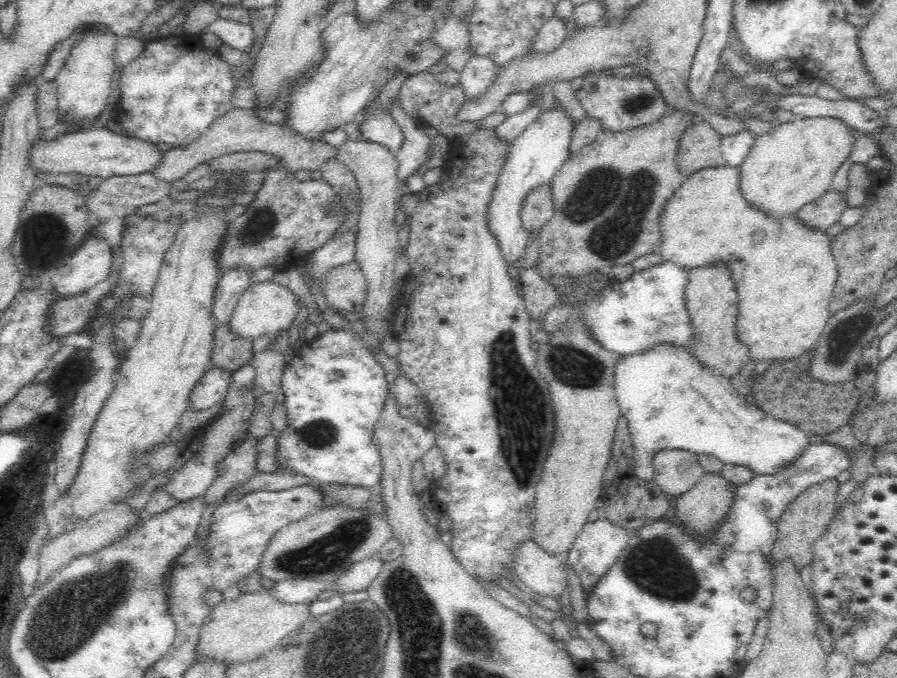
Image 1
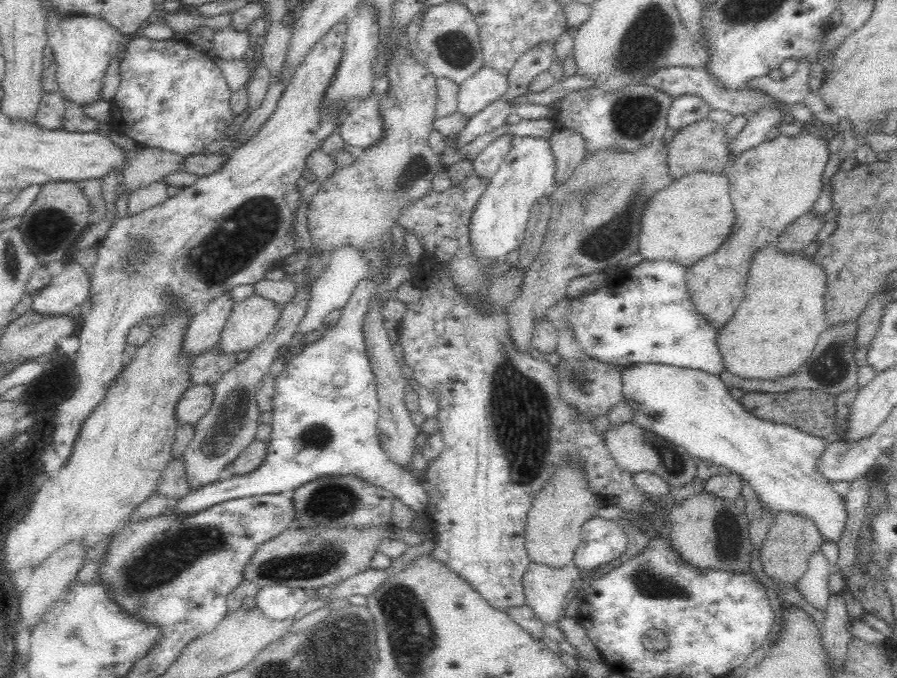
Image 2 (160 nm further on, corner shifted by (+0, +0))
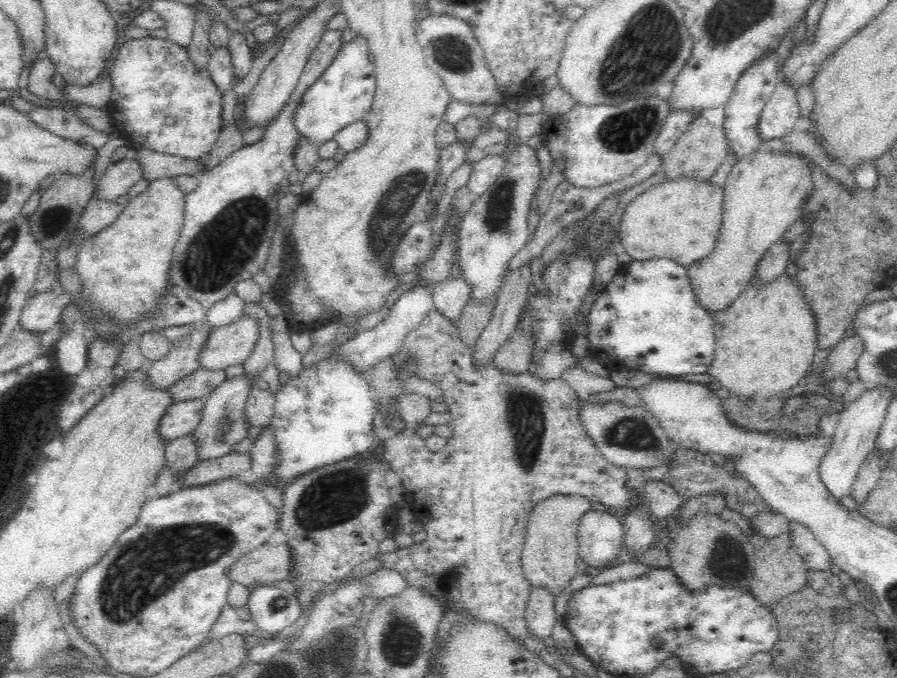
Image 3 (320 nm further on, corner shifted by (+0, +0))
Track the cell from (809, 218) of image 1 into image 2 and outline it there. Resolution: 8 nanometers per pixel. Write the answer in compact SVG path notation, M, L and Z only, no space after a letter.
M812 210L797 218L793 224L790 224L784 233L777 238L776 248L783 250L786 254L798 252L806 248L810 243L816 240L816 236L821 231L826 221L823 221L825 214L814 214Z

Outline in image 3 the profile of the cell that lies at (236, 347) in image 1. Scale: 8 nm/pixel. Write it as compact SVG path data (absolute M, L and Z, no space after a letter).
M199 367L192 374L181 378L169 387L169 393L173 403L194 400L194 398L206 398L224 380L224 370L206 370Z

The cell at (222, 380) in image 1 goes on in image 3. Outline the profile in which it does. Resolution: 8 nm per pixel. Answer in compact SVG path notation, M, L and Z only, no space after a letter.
M194 398L172 403L160 419L157 431L161 438L170 442L191 434L201 420L205 400L205 398Z

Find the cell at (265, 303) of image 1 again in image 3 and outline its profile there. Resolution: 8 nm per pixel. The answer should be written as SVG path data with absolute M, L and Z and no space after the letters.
M244 314L232 324L213 328L198 357L200 367L225 370L228 366L243 364L253 351L258 335L259 323Z

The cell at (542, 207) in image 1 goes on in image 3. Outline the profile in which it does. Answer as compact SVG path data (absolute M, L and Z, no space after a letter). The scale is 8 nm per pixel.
M530 262L507 273L497 295L496 308L490 322L482 331L480 338L473 346L473 363L475 366L488 364L495 358L498 348L504 344L517 322L528 296L528 285L531 283Z

